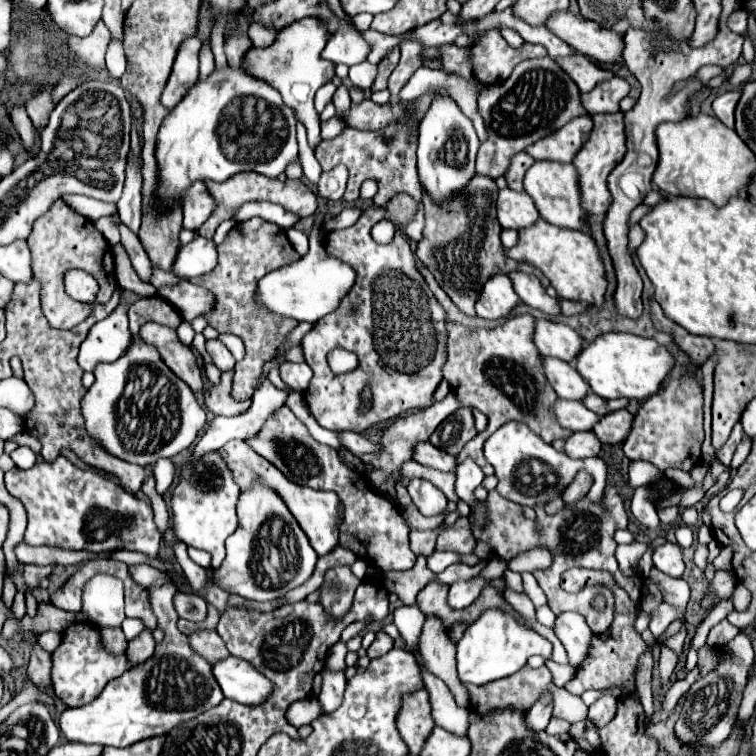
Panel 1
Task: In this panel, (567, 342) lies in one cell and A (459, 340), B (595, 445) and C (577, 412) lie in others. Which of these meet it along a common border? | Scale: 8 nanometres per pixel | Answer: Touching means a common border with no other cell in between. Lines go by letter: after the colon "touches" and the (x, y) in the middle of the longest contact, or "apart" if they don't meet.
A: touches (534, 341)
B: apart
C: apart

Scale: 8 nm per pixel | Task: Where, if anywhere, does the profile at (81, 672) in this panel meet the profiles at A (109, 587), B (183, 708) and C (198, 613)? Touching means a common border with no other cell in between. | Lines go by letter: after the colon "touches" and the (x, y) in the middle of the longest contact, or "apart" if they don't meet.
A: touches (93, 623)
B: touches (102, 691)
C: apart

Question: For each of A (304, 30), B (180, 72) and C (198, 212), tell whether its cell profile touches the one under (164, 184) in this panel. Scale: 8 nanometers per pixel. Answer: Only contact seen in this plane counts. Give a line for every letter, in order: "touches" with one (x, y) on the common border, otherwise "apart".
A: touches (271, 87)
B: touches (185, 94)
C: touches (187, 190)

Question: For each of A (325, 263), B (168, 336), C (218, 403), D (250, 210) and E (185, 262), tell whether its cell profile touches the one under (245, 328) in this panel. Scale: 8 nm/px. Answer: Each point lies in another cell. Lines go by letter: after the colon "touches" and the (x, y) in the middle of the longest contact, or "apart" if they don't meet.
A: touches (267, 308)
B: apart
C: touches (231, 388)
D: touches (264, 219)
E: touches (212, 269)

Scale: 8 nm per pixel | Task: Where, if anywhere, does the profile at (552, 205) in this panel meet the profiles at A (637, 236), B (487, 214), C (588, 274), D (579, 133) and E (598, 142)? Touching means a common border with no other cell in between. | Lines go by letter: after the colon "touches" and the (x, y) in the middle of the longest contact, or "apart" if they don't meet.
A: apart
B: apart
C: touches (559, 226)
D: touches (553, 161)
E: touches (580, 189)

